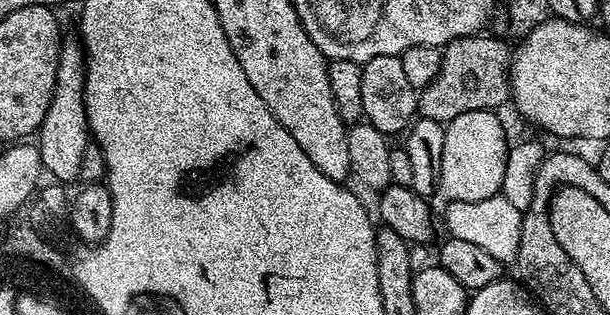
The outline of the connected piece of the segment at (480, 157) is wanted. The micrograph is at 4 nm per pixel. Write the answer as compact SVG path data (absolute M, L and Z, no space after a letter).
M506 126L499 133L451 133L445 127L444 154L441 159L441 175L438 192L448 202L477 202L500 194L502 181L499 180L499 141L509 141Z

